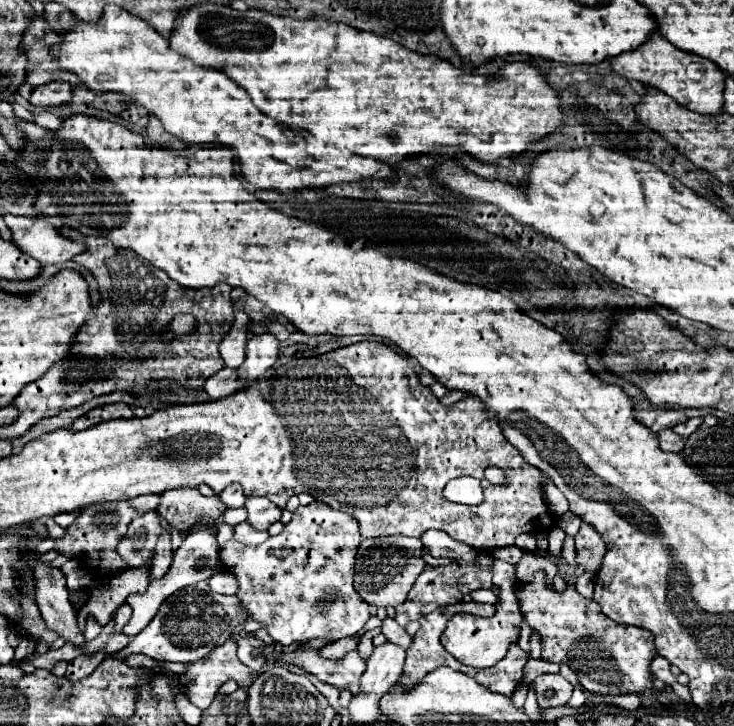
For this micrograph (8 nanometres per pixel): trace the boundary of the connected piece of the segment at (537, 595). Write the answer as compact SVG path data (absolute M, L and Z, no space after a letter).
M535 573L531 583L515 587L521 611L531 629L541 633L543 659L553 663L567 663L577 675L585 675L585 689L601 695L621 695L629 691L657 693L649 663L655 657L653 637L641 627L619 625L605 617L595 601L585 599L573 589L573 579L567 589L557 593L545 587L545 573Z

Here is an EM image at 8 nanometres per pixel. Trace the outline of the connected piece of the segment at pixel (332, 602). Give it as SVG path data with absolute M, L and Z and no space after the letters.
M313 501L307 507L297 507L293 519L279 535L269 537L265 543L255 547L243 545L239 541L227 541L219 557L225 571L229 571L237 579L237 597L239 601L243 601L247 615L265 625L273 641L289 647L295 641L311 641L317 637L335 641L341 637L357 635L363 629L365 621L369 619L369 605L359 597L359 593L355 593L353 587L353 567L359 543L359 525L351 515L339 513L321 501Z

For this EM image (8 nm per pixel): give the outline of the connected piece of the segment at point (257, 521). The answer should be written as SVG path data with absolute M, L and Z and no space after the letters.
M251 497L245 503L247 509L247 523L257 529L257 531L265 531L271 523L281 519L281 509L277 509L269 499L263 497Z

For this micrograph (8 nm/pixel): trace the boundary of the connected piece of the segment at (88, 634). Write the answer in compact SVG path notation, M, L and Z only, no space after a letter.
M88 615L87 624L84 630L84 637L86 642L89 642L100 634L102 626L100 626L92 615Z

